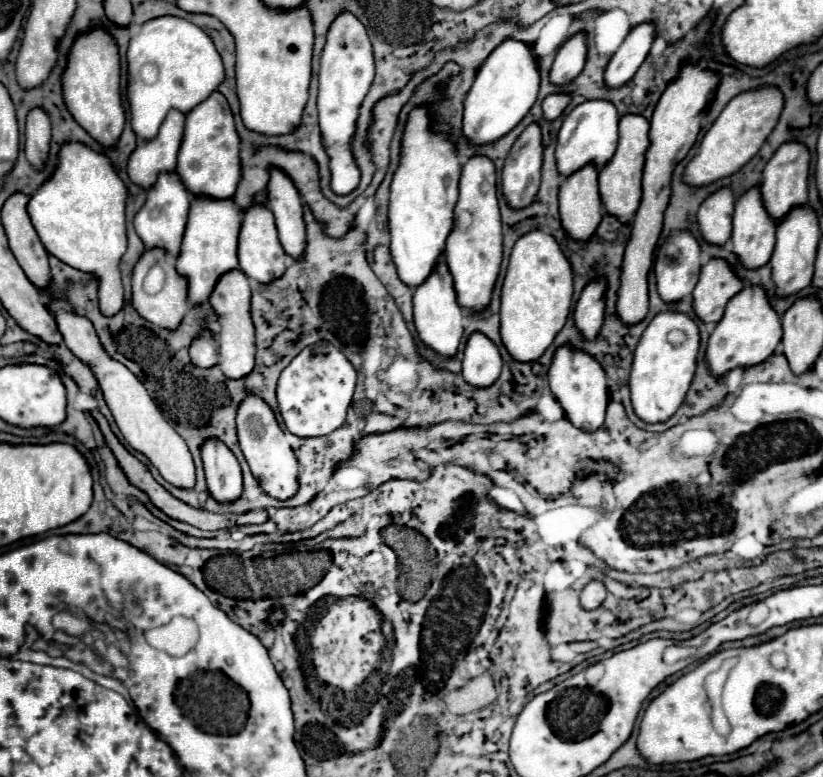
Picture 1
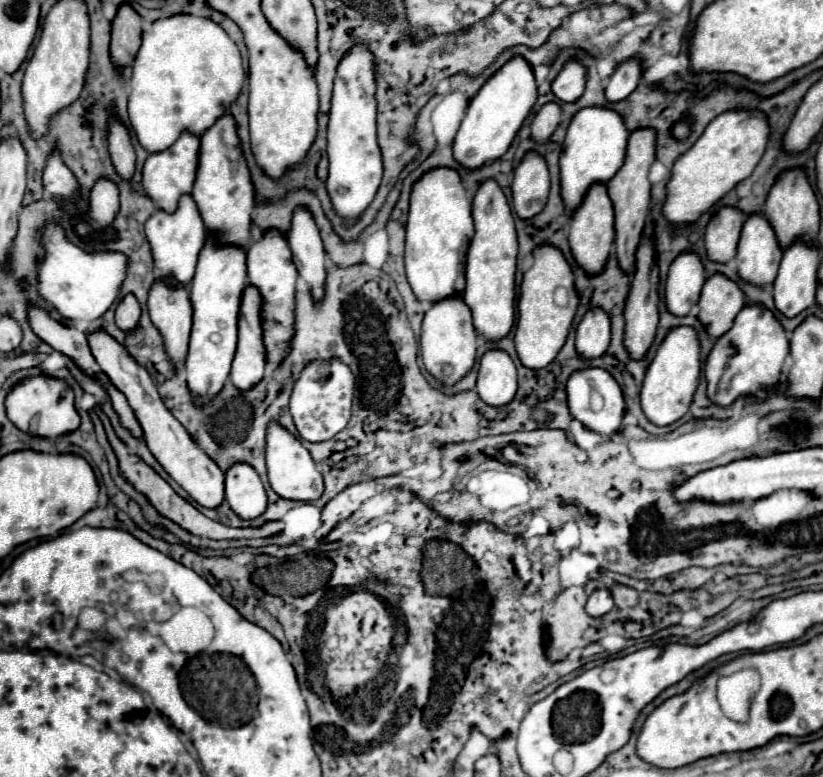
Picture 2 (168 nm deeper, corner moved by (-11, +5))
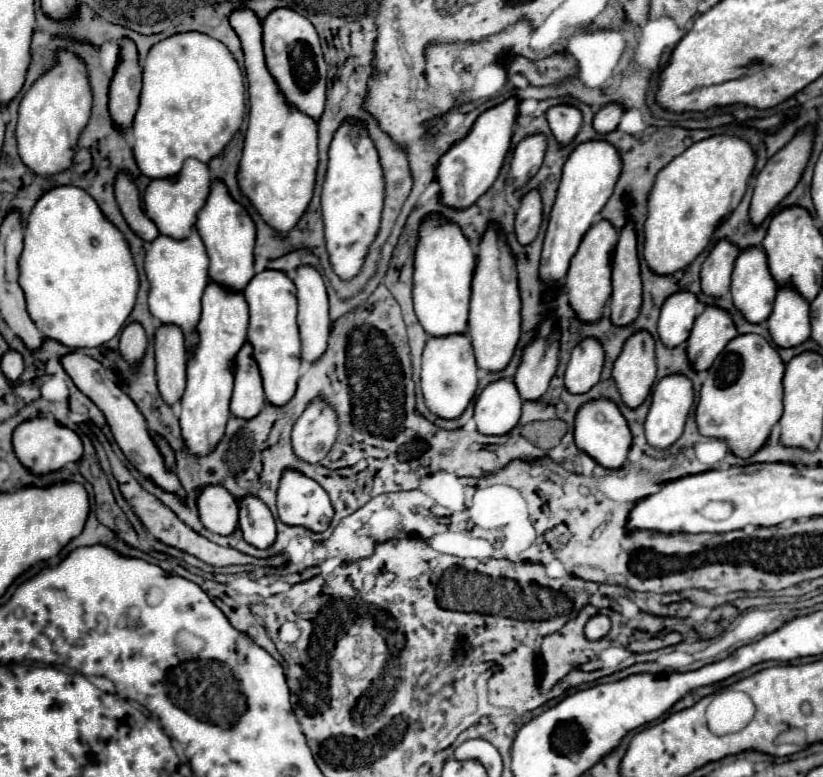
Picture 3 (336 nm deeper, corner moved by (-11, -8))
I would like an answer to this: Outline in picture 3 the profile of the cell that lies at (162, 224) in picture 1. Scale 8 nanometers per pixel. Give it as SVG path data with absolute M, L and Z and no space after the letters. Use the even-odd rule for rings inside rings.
M193 228L193 234L181 242L173 238L159 236L149 244L147 256L145 256L145 274L151 284L149 290L149 310L151 314L163 324L163 326L179 326L187 350L193 350L199 342L197 336L197 324L201 318L201 296L205 286L209 284L207 276L209 258L205 252L205 244L201 242L201 236Z

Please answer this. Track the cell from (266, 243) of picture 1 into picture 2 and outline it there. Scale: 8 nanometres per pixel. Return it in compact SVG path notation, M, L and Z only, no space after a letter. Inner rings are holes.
M277 229L263 231L263 237L247 249L247 273L249 283L255 285L263 297L263 341L267 347L267 359L279 363L289 353L289 341L293 337L293 307L295 307L295 285L297 267L291 259L291 249L283 233Z

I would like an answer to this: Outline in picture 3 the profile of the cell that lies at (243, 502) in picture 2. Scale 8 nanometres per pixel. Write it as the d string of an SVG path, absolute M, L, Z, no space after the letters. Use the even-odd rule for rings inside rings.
M245 498L239 510L239 528L243 530L245 542L259 550L273 546L277 528L269 508L259 498Z

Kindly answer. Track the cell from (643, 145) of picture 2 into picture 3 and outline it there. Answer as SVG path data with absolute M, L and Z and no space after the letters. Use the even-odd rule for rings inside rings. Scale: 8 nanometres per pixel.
M625 226L625 230L619 232L619 242L613 256L613 296L609 308L609 318L615 326L627 326L639 316L641 274L633 226Z

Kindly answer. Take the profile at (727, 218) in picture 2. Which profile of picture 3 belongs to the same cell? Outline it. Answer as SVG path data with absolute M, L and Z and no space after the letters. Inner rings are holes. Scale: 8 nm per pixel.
M719 240L717 246L709 252L701 270L701 290L707 296L721 298L731 284L731 272L739 250L729 240Z

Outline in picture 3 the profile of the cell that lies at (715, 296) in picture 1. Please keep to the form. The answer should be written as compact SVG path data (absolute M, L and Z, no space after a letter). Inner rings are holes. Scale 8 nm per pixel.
M707 306L695 320L691 336L687 340L687 356L693 370L709 370L715 358L735 336L737 330L731 316L717 306Z

